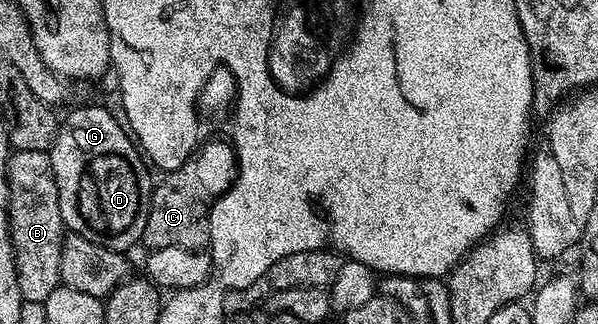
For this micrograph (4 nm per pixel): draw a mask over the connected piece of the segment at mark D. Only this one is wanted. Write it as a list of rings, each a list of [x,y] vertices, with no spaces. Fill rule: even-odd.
[[[100,158],[96,164],[82,166],[80,176],[94,176],[92,194],[86,198],[74,198],[74,224],[67,229],[69,233],[89,237],[118,253],[141,243],[154,187],[154,176],[149,173],[147,163],[126,166],[126,162],[130,160]]]

